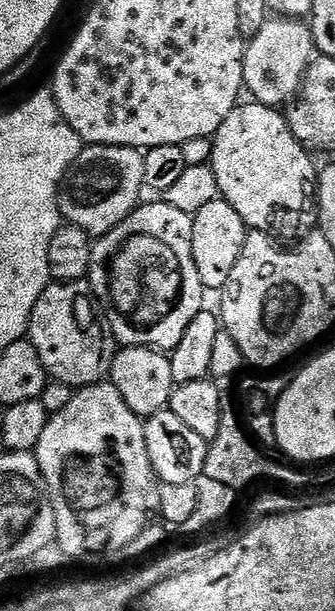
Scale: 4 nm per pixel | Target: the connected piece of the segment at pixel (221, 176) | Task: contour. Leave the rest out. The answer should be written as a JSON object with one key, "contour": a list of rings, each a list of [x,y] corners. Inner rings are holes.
{"contour":[[[243,102],[231,111],[229,118],[225,118],[225,122],[221,122],[215,131],[209,163],[213,174],[217,174],[220,197],[229,202],[237,214],[241,214],[251,232],[263,232],[280,241],[294,241],[312,231],[317,224],[317,167],[311,161],[311,156],[312,153],[293,134],[287,125],[286,115],[278,107]]]}

